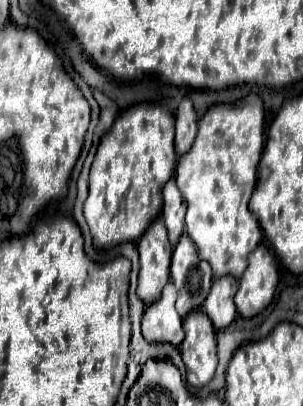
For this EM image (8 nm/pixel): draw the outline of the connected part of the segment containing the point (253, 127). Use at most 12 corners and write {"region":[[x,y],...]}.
{"region":[[263,99],[211,105],[175,181],[213,275],[245,273]]}

